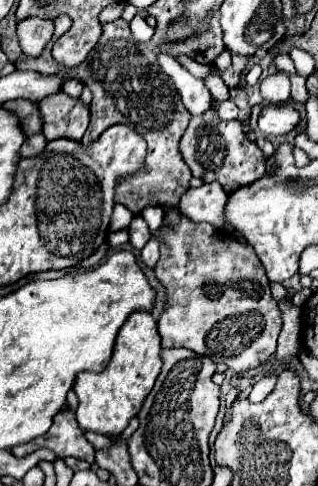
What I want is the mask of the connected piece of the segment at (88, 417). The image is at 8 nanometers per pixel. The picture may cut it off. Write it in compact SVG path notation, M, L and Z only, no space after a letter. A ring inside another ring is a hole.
M133 313L129 321L121 327L113 359L103 373L79 373L73 391L79 397L77 423L83 431L101 433L107 437L119 437L129 421L139 413L145 397L151 393L157 375L161 373L161 339L157 333L157 323L149 313Z

